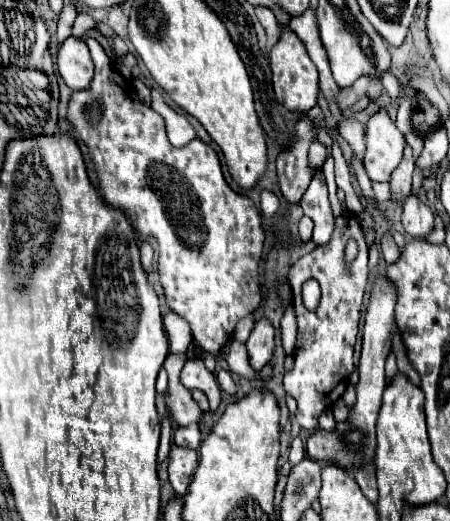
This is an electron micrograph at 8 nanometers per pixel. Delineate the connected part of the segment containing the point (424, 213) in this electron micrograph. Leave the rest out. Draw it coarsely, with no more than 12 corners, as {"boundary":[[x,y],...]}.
{"boundary":[[417,196],[403,204],[403,228],[423,238],[433,228],[433,210]]}

